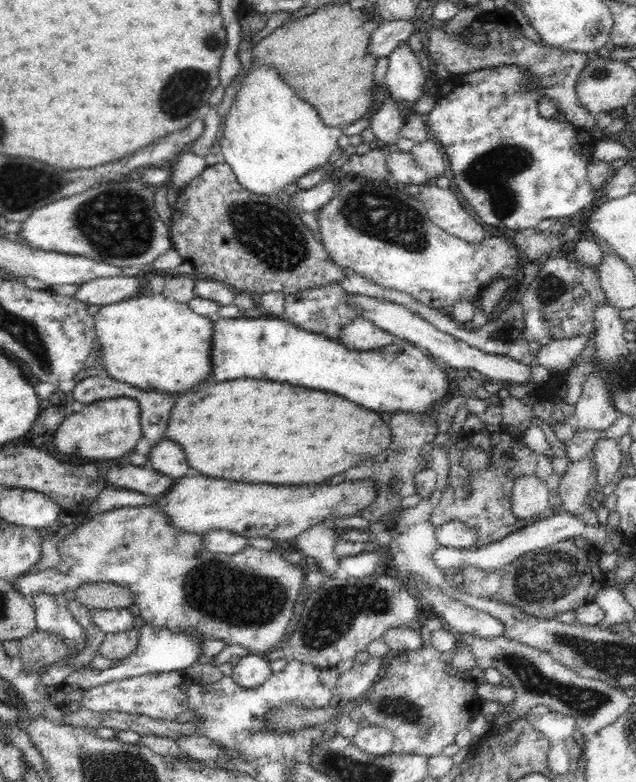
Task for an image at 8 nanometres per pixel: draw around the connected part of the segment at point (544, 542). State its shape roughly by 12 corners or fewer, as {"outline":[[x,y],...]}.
{"outline":[[581,516],[539,517],[482,548],[441,546],[436,567],[503,568],[520,556],[581,536],[597,553],[608,545],[606,525]]}

